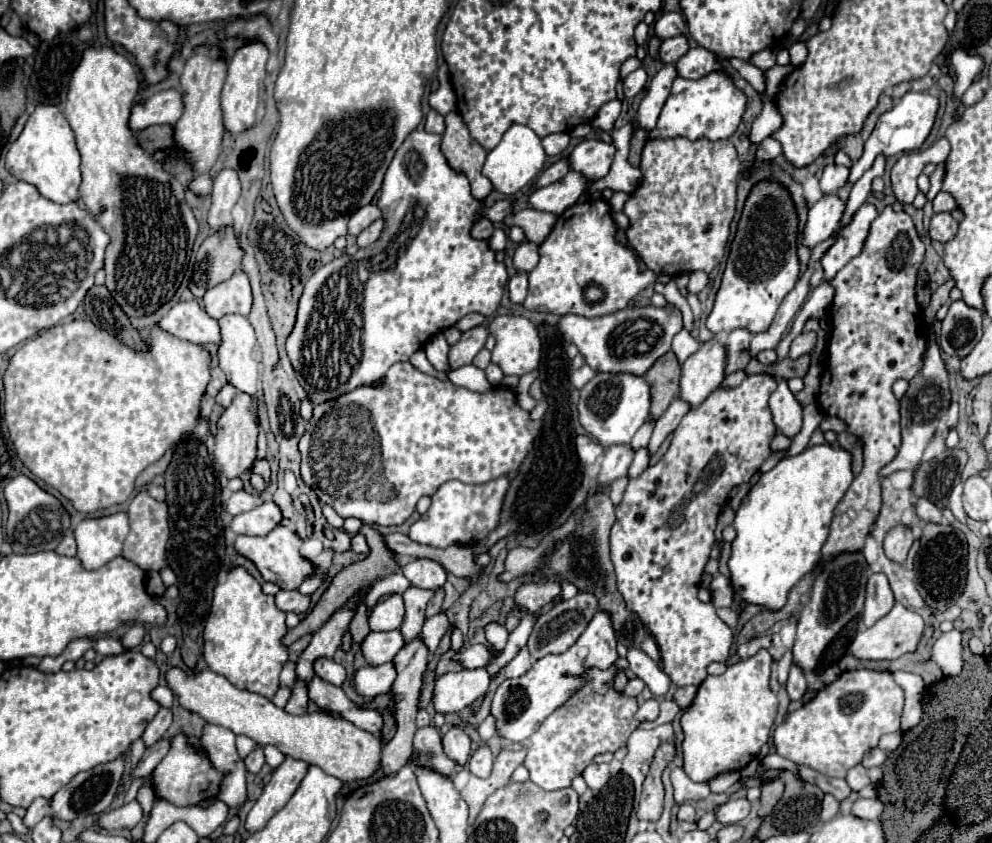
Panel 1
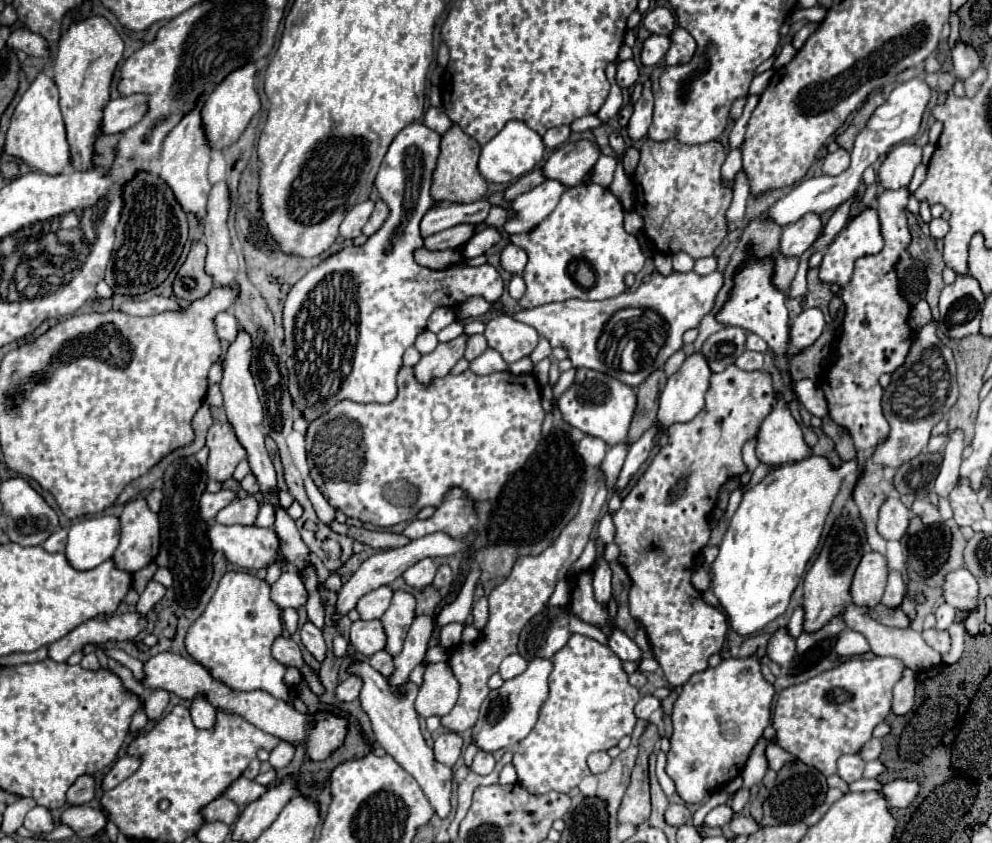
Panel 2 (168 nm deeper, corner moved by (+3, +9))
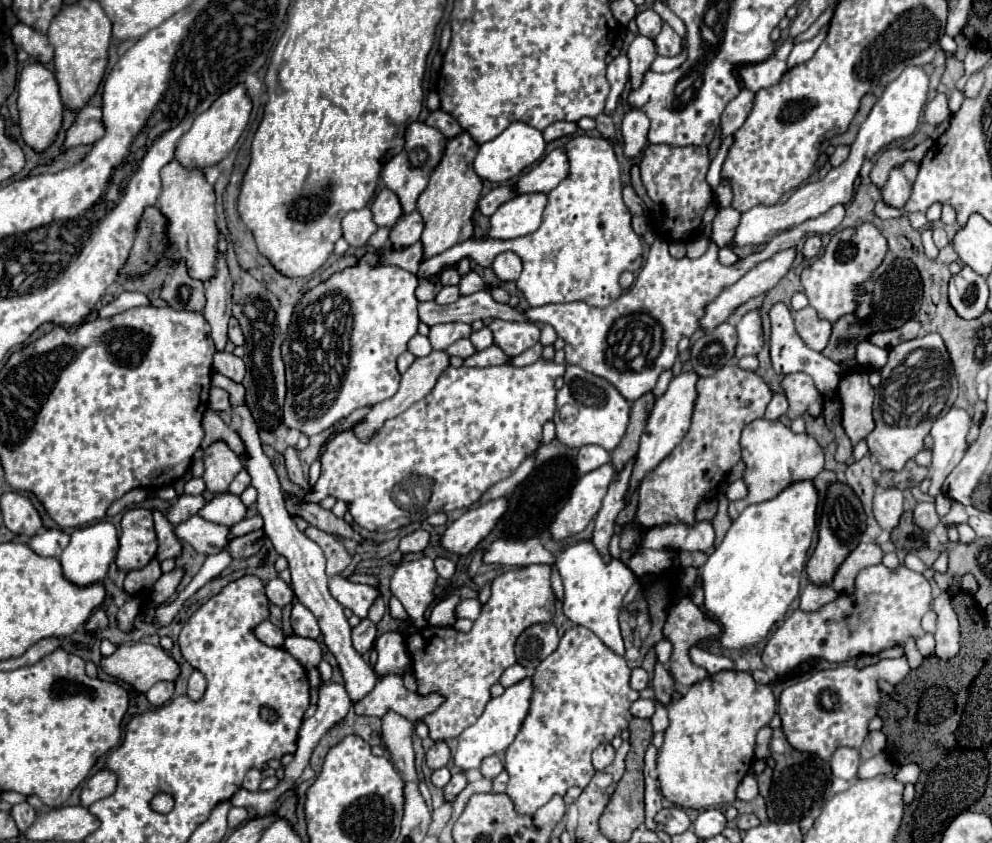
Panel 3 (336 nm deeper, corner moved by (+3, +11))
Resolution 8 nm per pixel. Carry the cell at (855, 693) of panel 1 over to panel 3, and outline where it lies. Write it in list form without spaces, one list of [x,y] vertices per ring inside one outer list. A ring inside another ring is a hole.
[[[906,657],[882,659],[880,663],[864,667],[864,669],[858,669],[852,665],[838,665],[836,669],[820,671],[820,673],[812,675],[810,679],[800,681],[800,683],[784,689],[780,695],[778,713],[782,717],[782,729],[786,733],[788,743],[794,745],[794,749],[798,749],[798,751],[814,753],[814,755],[822,757],[824,761],[828,761],[832,757],[834,749],[838,749],[838,747],[858,749],[862,745],[864,737],[868,735],[868,721],[872,717],[876,717],[876,713],[878,713],[878,705],[880,705],[878,679],[886,679],[888,683],[900,683],[908,673],[910,673],[910,667],[908,667]]]

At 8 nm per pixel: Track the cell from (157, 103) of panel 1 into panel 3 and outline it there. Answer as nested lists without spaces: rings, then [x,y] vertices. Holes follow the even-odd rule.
[[[82,107],[72,123],[72,127],[66,131],[64,147],[76,147],[76,145],[90,145],[98,137],[102,137],[102,109],[100,107]]]

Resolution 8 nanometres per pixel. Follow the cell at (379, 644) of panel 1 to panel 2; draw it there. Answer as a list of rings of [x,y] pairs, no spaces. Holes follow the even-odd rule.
[[[354,621],[350,627],[350,643],[356,653],[372,657],[386,647],[386,633],[380,621]]]

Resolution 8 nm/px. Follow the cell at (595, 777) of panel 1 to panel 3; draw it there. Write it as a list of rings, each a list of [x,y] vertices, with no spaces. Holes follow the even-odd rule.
[[[602,743],[598,749],[592,753],[592,765],[596,771],[602,771],[614,761],[614,747],[610,743]]]

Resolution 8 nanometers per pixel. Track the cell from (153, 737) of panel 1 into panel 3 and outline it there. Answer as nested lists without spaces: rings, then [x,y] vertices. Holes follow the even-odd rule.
[[[158,681],[148,693],[148,701],[154,705],[154,707],[162,707],[166,701],[170,701],[174,693],[174,681]]]

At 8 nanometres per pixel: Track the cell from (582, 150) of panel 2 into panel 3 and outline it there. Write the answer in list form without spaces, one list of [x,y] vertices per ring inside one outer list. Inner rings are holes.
[[[554,149],[548,153],[538,165],[534,165],[530,171],[518,177],[514,183],[514,191],[518,195],[526,193],[548,193],[554,189],[568,173],[568,159],[562,149]]]

